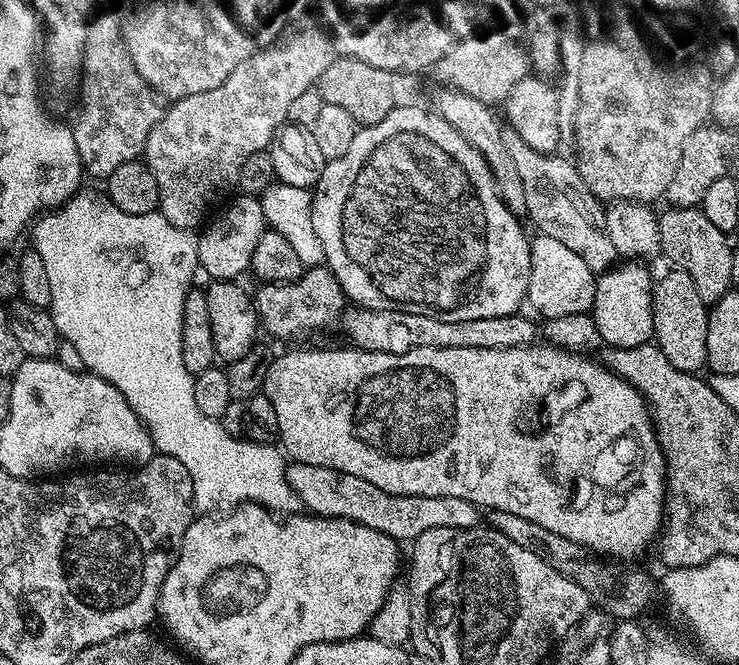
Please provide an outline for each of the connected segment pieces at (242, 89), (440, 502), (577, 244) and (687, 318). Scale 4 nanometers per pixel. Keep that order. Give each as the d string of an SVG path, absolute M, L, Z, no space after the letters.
M322 32L313 36L300 36L289 44L268 46L263 50L253 51L236 69L222 86L214 86L214 90L206 90L206 94L190 94L186 98L175 101L172 109L165 111L160 121L150 130L150 138L142 153L143 163L154 174L154 182L158 182L160 195L159 213L179 228L196 230L204 220L208 207L223 192L236 188L238 170L242 170L242 162L250 158L250 154L265 151L276 137L279 128L284 127L290 102L302 94L302 90L313 87L316 80L330 66L334 59L333 37Z
M289 463L286 467L286 482L290 482L290 490L294 490L301 505L311 515L353 520L362 526L370 526L382 534L392 536L397 542L415 541L416 537L421 536L426 530L434 530L438 526L474 528L482 520L481 509L466 502L466 498L386 494L386 490L378 490L378 486L366 482L366 478L357 478L355 474L346 474L342 470L326 466Z
M501 127L500 133L502 146L506 146L514 162L514 170L518 170L518 182L522 182L522 194L526 194L526 216L532 219L533 226L537 228L535 231L574 250L574 254L578 254L592 272L607 272L617 263L618 253L606 230L605 205L596 199L586 182L582 182L575 163L571 159L563 160L560 154L535 152L512 128Z
M683 270L668 272L657 279L652 293L652 313L654 314L654 343L670 358L670 362L683 372L699 373L708 363L706 354L706 326L710 308L702 302L694 278Z

